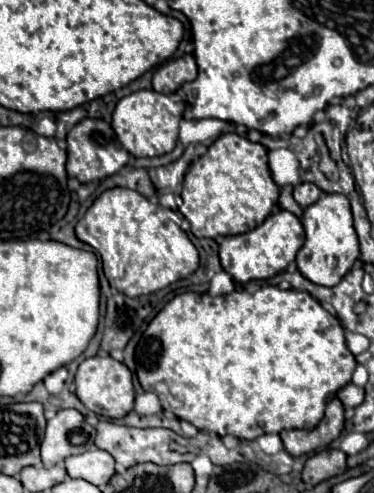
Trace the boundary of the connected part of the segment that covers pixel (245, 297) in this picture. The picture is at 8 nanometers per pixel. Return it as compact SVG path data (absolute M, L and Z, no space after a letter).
M269 284L262 285L261 289L254 291L254 295L244 289L242 291L235 290L232 293L228 293L228 295L220 295L220 297L212 297L208 293L198 295L198 293L192 293L192 291L180 293L172 301L168 301L164 305L164 309L148 323L148 327L142 333L142 337L138 341L138 347L136 347L136 375L138 375L140 385L144 389L154 389L158 383L164 383L168 387L168 395L174 401L180 403L180 405L172 405L168 395L164 395L162 407L166 411L172 411L178 419L184 419L184 421L192 423L200 431L218 433L220 437L224 437L226 433L232 433L238 439L246 439L246 441L252 441L252 439L256 439L260 435L264 435L264 433L280 433L284 429L314 429L318 425L318 421L324 417L326 403L346 383L350 383L354 369L356 369L356 359L354 359L354 355L346 347L344 329L342 329L340 321L334 315L330 315L328 311L324 311L322 305L314 297L310 297L308 293L294 291L294 289L282 291L277 286Z

